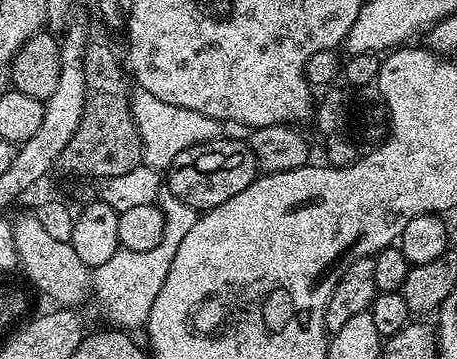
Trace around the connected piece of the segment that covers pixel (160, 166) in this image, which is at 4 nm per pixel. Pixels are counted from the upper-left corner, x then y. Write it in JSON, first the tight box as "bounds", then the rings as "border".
{"bounds":[131,88,225,172],"border":[[[140,88],[131,94],[131,115],[141,136],[143,165],[160,172],[166,171],[173,164],[173,160],[177,160],[177,152],[185,152],[185,148],[193,144],[221,138],[225,134],[224,123],[215,118],[193,112],[189,108],[177,108],[177,104],[165,104],[165,100],[157,100],[153,92]]]}

